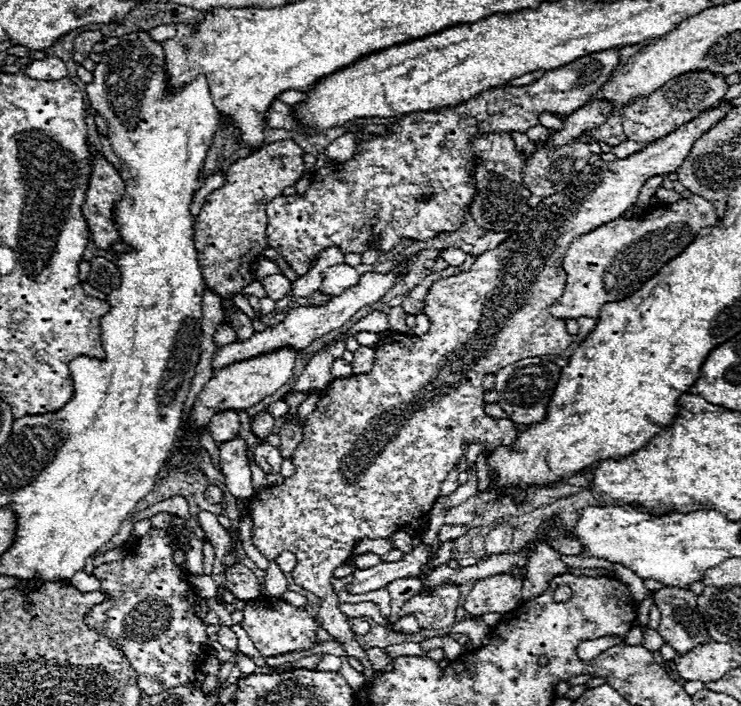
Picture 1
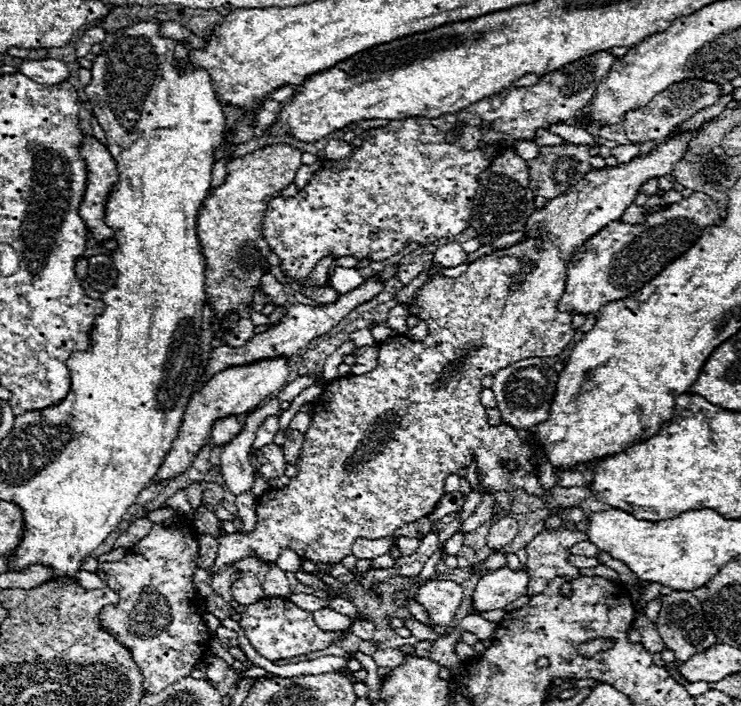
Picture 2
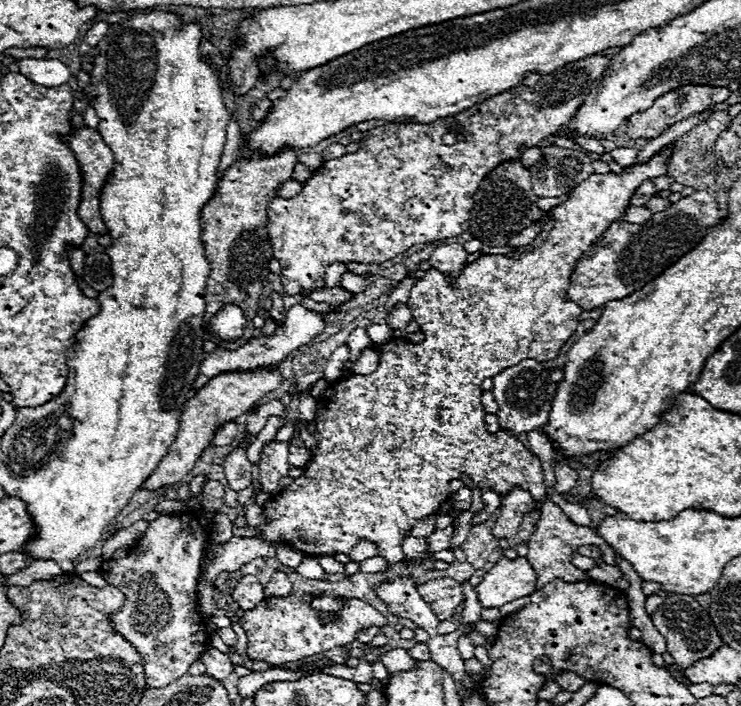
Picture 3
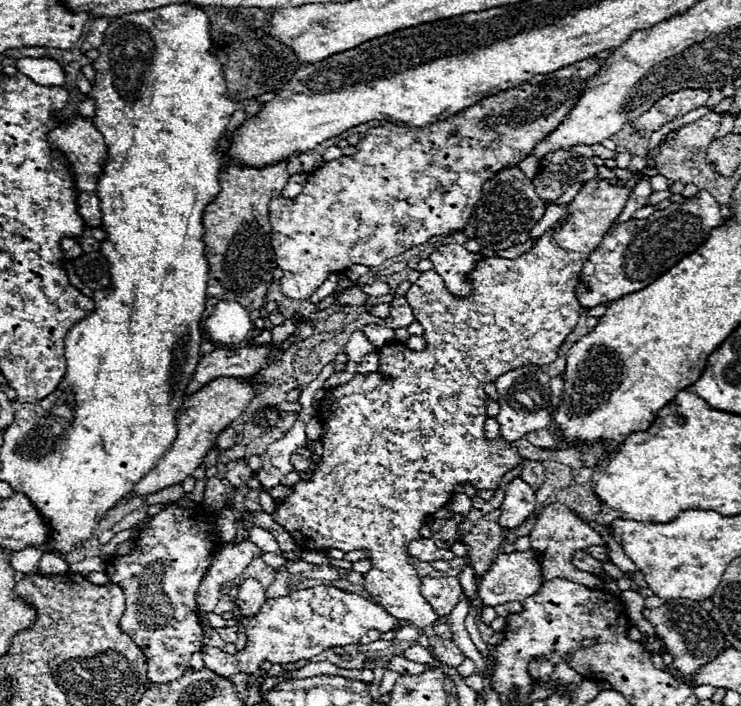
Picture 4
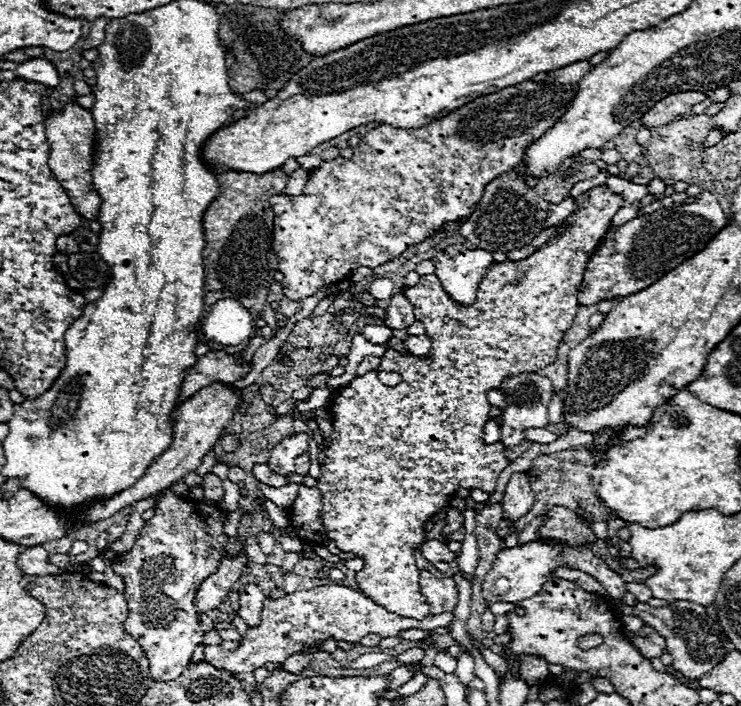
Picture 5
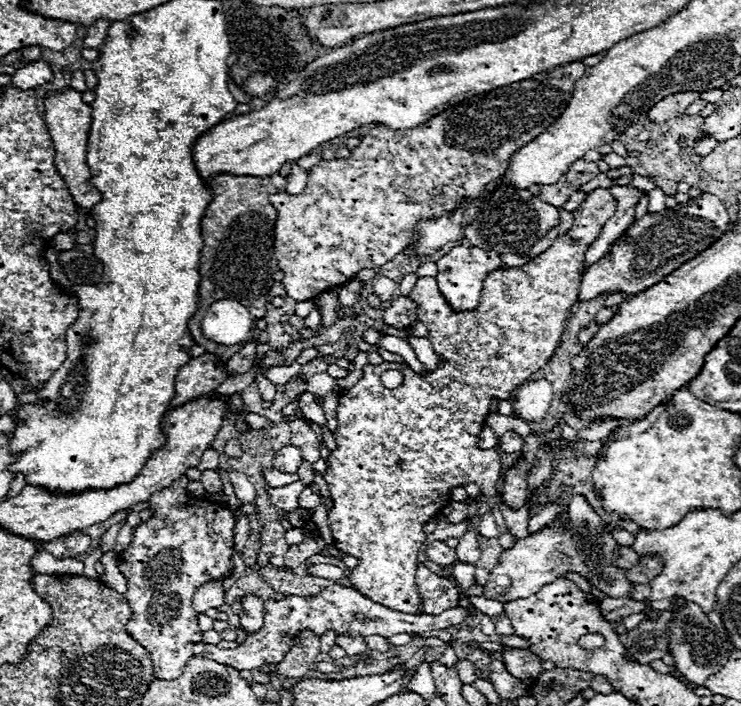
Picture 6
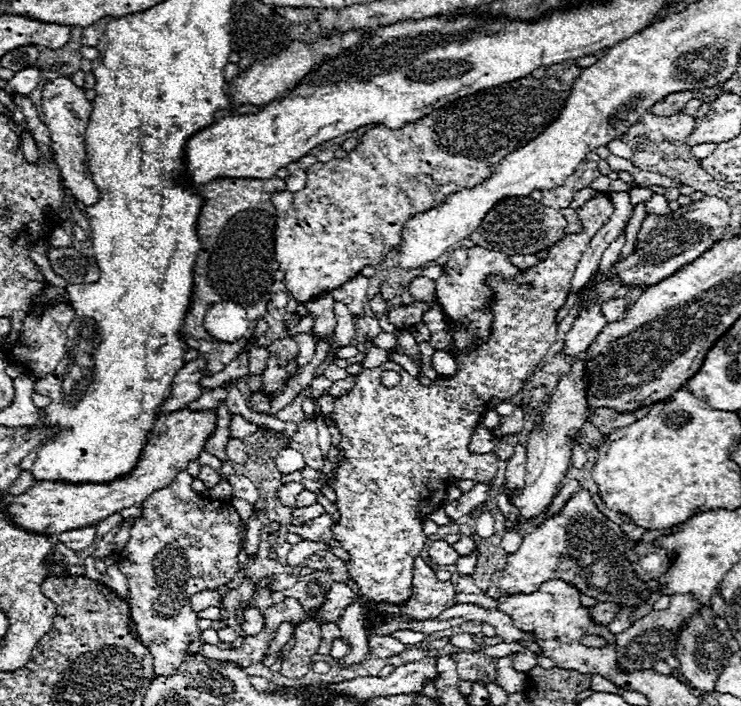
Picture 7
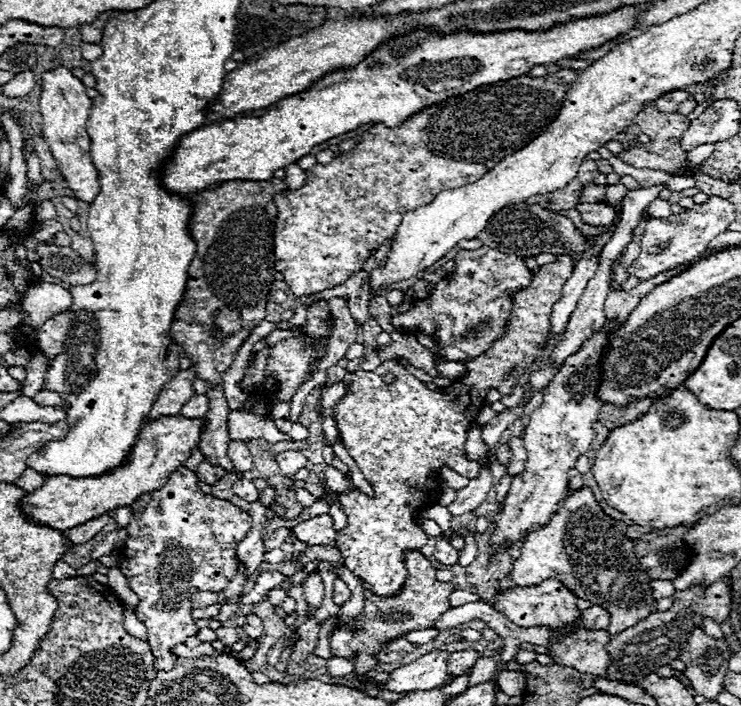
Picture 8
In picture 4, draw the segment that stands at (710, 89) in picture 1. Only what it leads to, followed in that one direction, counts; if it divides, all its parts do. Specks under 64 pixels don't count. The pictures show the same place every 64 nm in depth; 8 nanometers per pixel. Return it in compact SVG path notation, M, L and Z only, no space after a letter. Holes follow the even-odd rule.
M680 90L680 92L668 94L666 98L660 98L646 114L638 116L634 120L634 126L636 126L636 130L656 132L664 124L704 106L708 98L710 98L710 94L706 90Z

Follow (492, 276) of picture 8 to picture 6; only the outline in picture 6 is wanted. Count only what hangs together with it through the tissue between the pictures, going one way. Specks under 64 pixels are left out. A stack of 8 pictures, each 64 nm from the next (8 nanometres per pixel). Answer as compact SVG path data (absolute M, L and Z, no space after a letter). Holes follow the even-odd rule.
M456 246L452 248L442 260L436 262L438 266L438 274L436 280L438 287L446 298L446 302L450 304L452 310L464 312L464 310L476 310L478 302L480 302L480 292L482 292L482 280L486 278L488 272L506 268L506 264L500 260L500 254L494 250L480 250L480 248L466 248L466 246ZM404 296L394 300L392 306L384 310L384 322L394 328L410 326L416 320L418 320L418 308L416 308L416 304L408 304L408 300Z

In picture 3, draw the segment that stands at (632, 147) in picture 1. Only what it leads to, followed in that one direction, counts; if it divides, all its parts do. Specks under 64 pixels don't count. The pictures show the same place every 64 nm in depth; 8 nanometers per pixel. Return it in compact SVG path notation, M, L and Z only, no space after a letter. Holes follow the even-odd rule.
M616 148L616 150L610 152L612 160L614 160L616 164L620 164L622 168L632 165L637 155L638 151L634 148ZM618 152L620 152L620 154L618 154Z

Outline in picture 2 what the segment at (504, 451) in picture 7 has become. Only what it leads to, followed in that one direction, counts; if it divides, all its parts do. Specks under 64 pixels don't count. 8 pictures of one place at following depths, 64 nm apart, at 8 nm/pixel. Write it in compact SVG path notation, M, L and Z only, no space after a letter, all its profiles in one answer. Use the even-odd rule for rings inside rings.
M526 358L522 362L514 362L498 370L498 374L494 374L492 392L496 396L502 422L510 424L516 430L530 430L540 422L548 420L548 410L556 392L556 380L558 374L540 358Z

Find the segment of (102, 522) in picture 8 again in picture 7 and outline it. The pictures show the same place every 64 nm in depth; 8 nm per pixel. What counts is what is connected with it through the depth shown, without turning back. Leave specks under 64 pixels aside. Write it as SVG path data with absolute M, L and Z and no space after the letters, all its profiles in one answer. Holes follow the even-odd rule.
M96 524L62 532L62 534L58 534L56 538L58 538L60 542L66 542L66 546L72 548L72 550L82 550L82 548L90 546L92 540L96 538Z

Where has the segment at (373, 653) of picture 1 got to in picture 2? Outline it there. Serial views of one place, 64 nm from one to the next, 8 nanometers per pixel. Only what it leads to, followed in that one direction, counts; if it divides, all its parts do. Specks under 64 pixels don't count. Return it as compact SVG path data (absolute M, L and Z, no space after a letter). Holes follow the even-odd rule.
M388 648L388 650L378 650L378 652L374 652L372 658L376 660L378 666L384 666L384 668L394 670L394 668L398 668L400 664L404 664L406 654L402 654L402 652L396 650L396 648Z

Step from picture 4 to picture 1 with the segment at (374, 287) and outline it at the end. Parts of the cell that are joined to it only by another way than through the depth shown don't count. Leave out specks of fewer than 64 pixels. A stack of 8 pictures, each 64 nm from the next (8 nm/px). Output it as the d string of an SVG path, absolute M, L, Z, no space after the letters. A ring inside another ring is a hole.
M346 264L330 266L324 270L322 276L324 276L324 282L320 286L320 292L328 294L328 296L338 296L344 290L348 290L350 286L356 286L360 280L360 274Z

